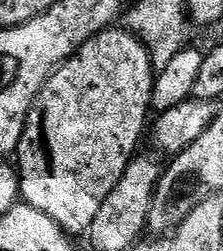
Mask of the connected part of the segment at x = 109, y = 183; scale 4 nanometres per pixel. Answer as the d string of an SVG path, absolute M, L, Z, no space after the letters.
M109 27L103 29L102 32L95 34L94 37L88 39L85 45L78 47L63 65L59 65L57 69L51 73L49 79L44 83L44 87L38 93L38 98L34 101L34 106L30 108L30 114L26 116L26 126L22 132L22 138L16 150L16 172L18 175L18 191L21 200L27 205L31 205L36 211L40 211L52 219L62 232L67 235L75 235L74 233L89 234L92 227L92 219L96 219L96 214L100 212L100 207L104 207L104 199L108 199L108 195L116 187L116 183L124 175L124 171L128 166L134 153L138 149L138 140L142 137L142 128L146 125L146 113L150 109L150 96L154 90L155 74L150 73L150 55L145 47L141 45L139 38L128 31L121 31L117 27Z

